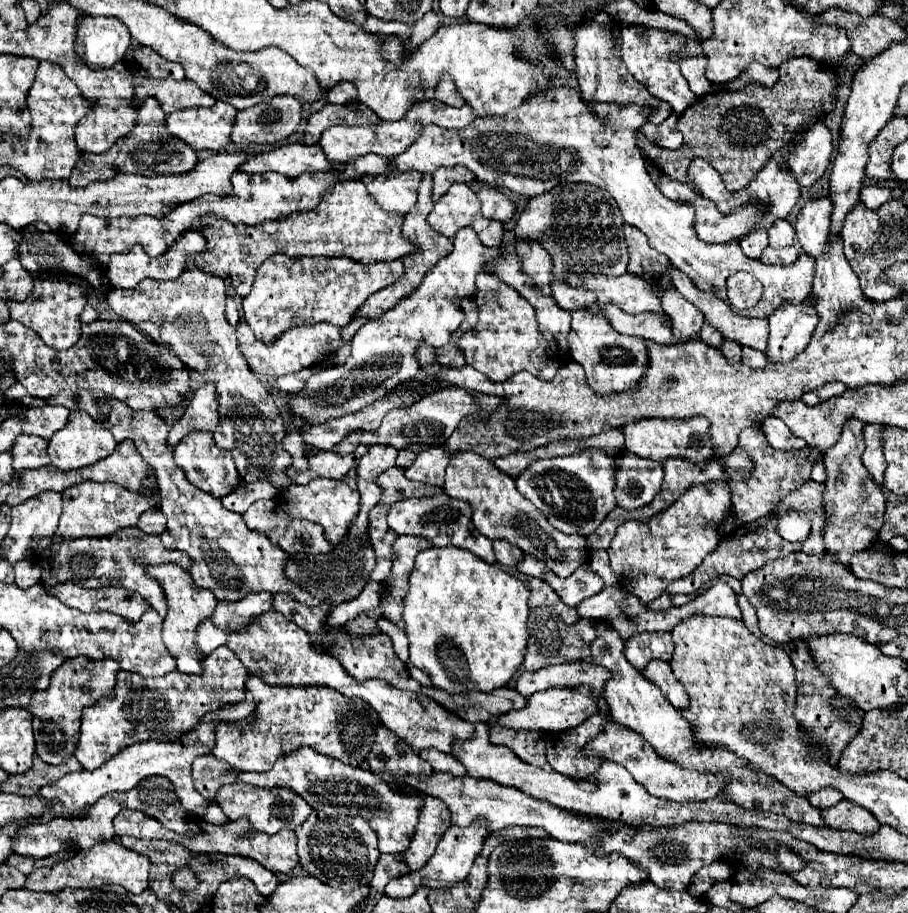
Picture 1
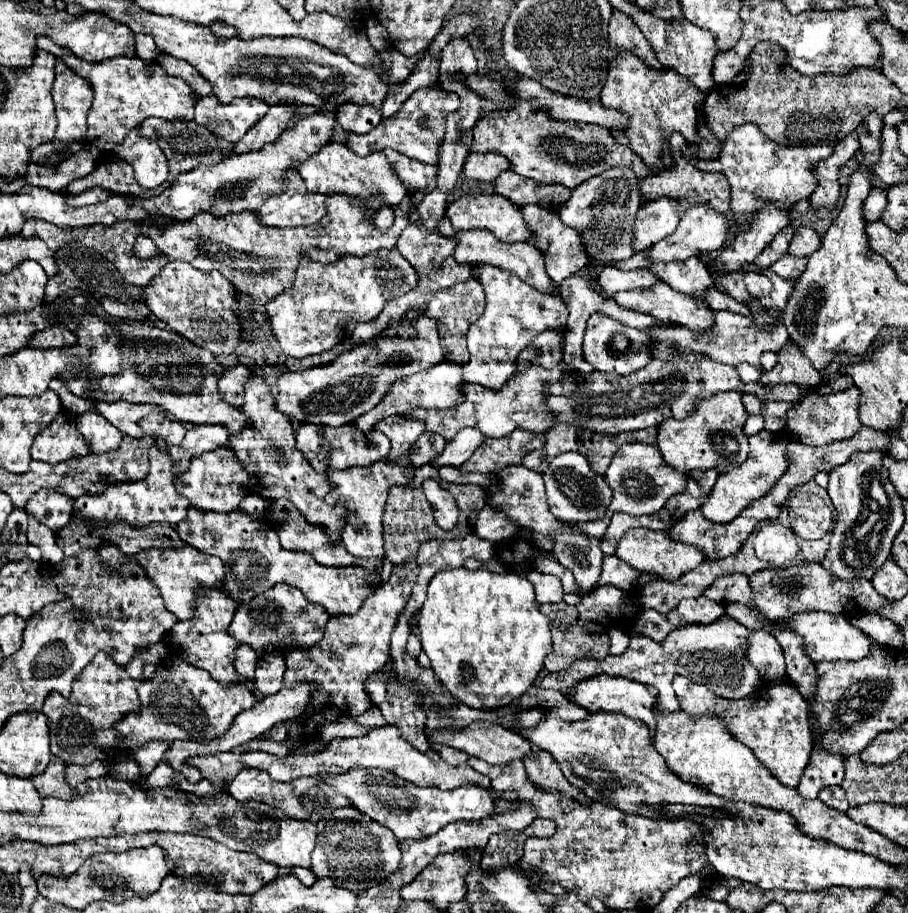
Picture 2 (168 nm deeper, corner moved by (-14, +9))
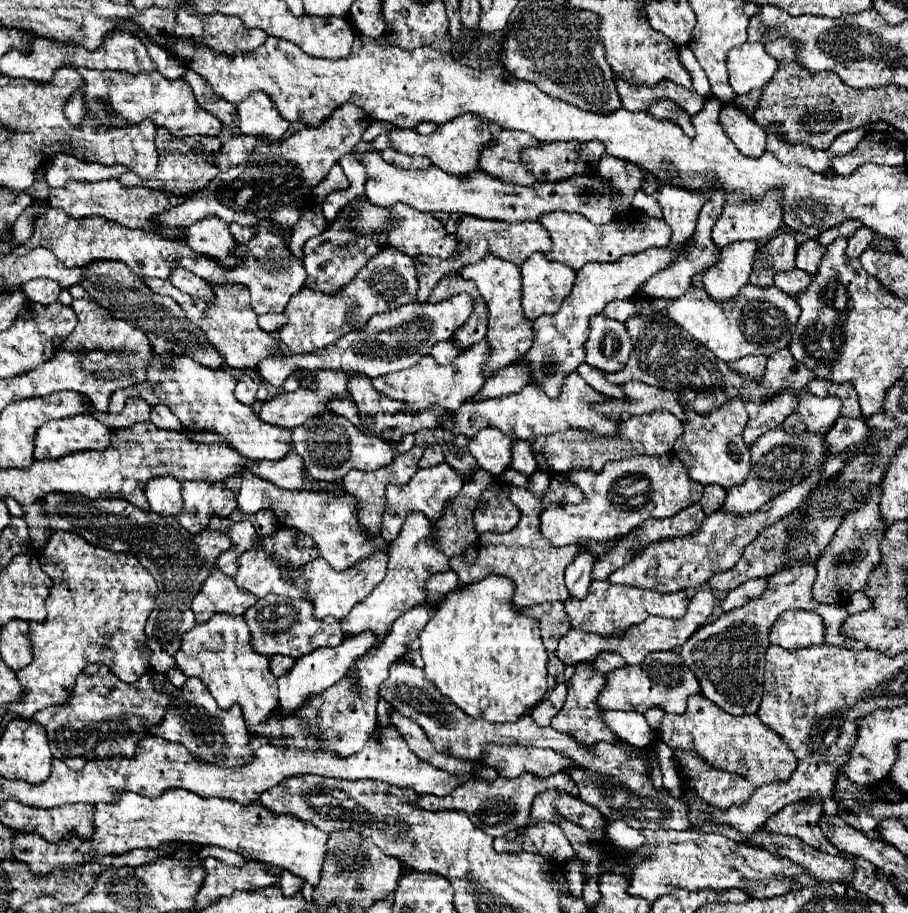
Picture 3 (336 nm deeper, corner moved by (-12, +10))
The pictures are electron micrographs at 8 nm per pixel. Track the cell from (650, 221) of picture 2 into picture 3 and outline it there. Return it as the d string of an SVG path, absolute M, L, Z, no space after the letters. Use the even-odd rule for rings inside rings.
M633 210L629 218L621 218L605 226L595 226L585 216L569 212L549 212L541 216L539 222L543 228L547 228L553 242L553 250L545 258L567 264L573 270L579 270L587 262L615 262L625 254L645 252L649 248L665 248L671 240L671 228L663 220L637 210Z

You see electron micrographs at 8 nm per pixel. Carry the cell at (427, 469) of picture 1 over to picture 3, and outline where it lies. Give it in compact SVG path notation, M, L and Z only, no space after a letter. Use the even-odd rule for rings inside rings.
M485 428L469 440L469 450L483 470L493 476L501 476L511 466L511 446L515 440L519 440L515 434Z

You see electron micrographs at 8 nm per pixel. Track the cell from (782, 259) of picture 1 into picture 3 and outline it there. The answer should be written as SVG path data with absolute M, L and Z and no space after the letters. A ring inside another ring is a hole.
M795 268L793 272L781 272L777 274L775 280L775 286L791 298L797 298L801 292L805 292L809 284L811 284L811 276L807 272L801 272L799 268Z

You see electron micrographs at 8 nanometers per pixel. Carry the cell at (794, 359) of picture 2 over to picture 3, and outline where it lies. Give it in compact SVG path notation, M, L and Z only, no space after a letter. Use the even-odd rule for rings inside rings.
M783 392L781 396L765 402L745 402L749 420L743 430L743 440L747 446L753 446L759 436L773 428L783 428L785 418L793 408L797 408L797 398L791 392Z

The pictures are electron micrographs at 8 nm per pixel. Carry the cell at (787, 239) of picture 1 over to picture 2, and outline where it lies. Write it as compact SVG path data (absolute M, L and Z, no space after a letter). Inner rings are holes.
M797 227L789 245L789 253L795 253L797 257L809 257L819 245L821 239L811 227Z

